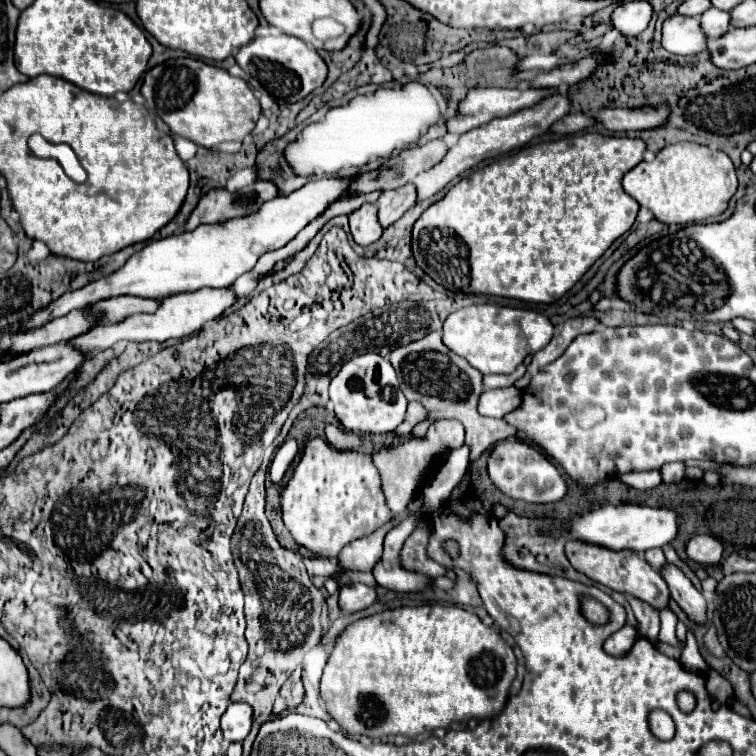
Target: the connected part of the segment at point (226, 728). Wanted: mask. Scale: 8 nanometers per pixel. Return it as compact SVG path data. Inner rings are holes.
M244 702L230 704L222 714L222 732L228 742L244 742L250 734L252 724L252 708Z

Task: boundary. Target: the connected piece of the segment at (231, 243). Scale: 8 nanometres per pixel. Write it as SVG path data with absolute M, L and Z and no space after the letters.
M350 178L314 180L302 186L300 190L292 192L290 196L280 196L276 200L264 202L260 210L254 212L254 216L226 220L224 224L206 224L206 226L198 226L196 230L184 230L160 240L152 240L142 250L134 252L122 268L114 270L112 274L96 282L90 282L88 286L76 292L68 292L60 296L46 308L22 320L20 326L24 328L42 326L56 316L66 316L76 308L84 308L86 304L94 304L114 296L140 296L140 298L162 300L180 292L198 290L198 286L194 286L198 284L198 280L200 280L200 288L204 286L228 288L230 284L234 284L238 276L250 272L264 252L270 252L272 248L282 248L284 244L288 244L288 240L296 236L296 232L300 232L300 228L304 228L304 224L310 224L316 216L320 216L324 208L346 190L348 182Z

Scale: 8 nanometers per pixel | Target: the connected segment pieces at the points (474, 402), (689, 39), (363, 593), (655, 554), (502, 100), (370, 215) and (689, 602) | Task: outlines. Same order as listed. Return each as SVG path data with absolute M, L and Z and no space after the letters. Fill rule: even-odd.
M430 332L422 340L404 344L390 352L390 362L400 376L400 388L408 400L422 402L432 418L456 418L466 428L466 444L472 448L470 460L476 460L484 450L506 438L520 438L522 432L516 432L508 422L496 418L484 418L478 414L478 398L484 392L482 374L476 368L468 366L464 358L454 354L442 344L438 332Z
M674 14L662 24L662 48L672 54L698 54L704 48L704 34L698 18Z
M350 584L340 588L340 608L346 614L372 606L376 598L378 598L376 588L370 588L366 584Z
M661 548L647 550L645 552L645 559L656 570L662 569L666 563L666 559Z
M472 88L458 104L456 114L446 120L446 130L452 136L488 124L494 118L510 116L526 106L536 104L554 90L508 90L508 88Z
M362 204L356 212L348 216L350 232L356 244L368 246L376 242L382 234L382 226L376 220L376 204Z
M672 564L664 566L662 576L670 588L670 596L678 602L678 606L686 612L686 616L694 624L704 626L706 624L706 600L700 594L700 590L696 590L692 582Z

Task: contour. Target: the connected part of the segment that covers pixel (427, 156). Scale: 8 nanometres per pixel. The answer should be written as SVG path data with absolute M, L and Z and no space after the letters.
M444 138L432 140L424 146L402 150L398 156L388 158L380 168L372 172L362 172L352 180L352 188L344 192L344 196L352 196L352 192L386 192L396 190L402 184L408 184L412 176L424 172L424 168L432 168L432 164L438 164L440 158L444 158L444 152L448 152L448 144Z

